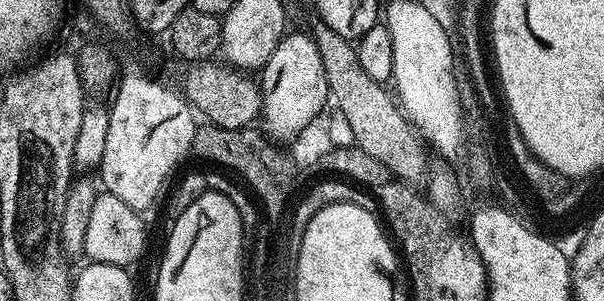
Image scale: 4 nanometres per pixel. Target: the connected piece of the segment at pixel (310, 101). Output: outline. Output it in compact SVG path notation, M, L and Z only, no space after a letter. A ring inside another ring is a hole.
M287 32L286 36L276 47L276 51L272 51L268 63L262 66L260 70L260 86L262 92L261 116L264 119L266 117L267 127L265 126L265 128L271 134L274 132L279 133L282 137L294 137L301 129L308 128L317 119L318 112L325 105L328 105L330 88L328 87L328 79L324 75L324 63L320 63L320 51L309 32Z

